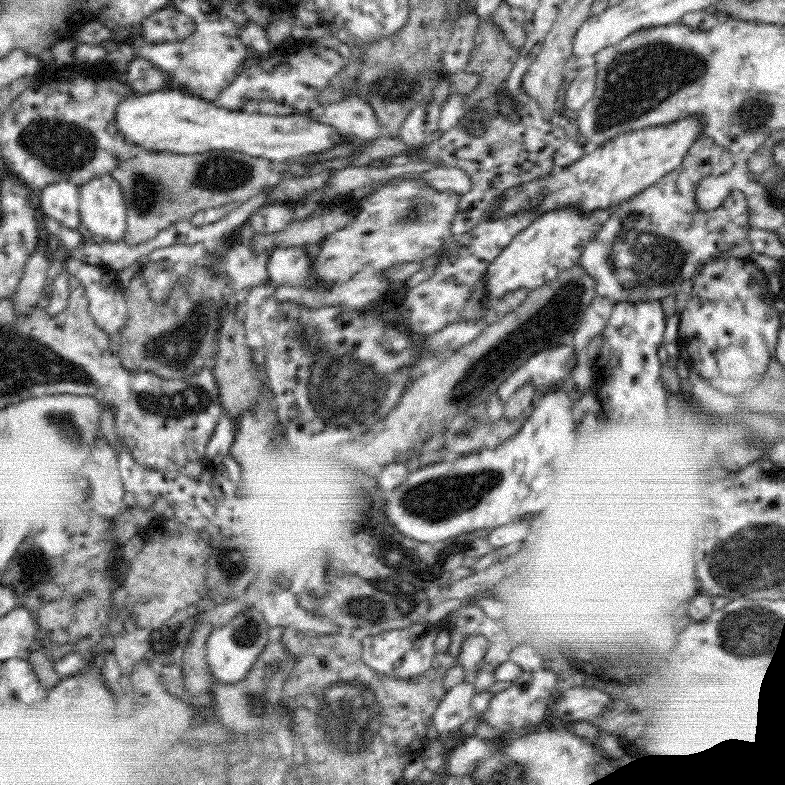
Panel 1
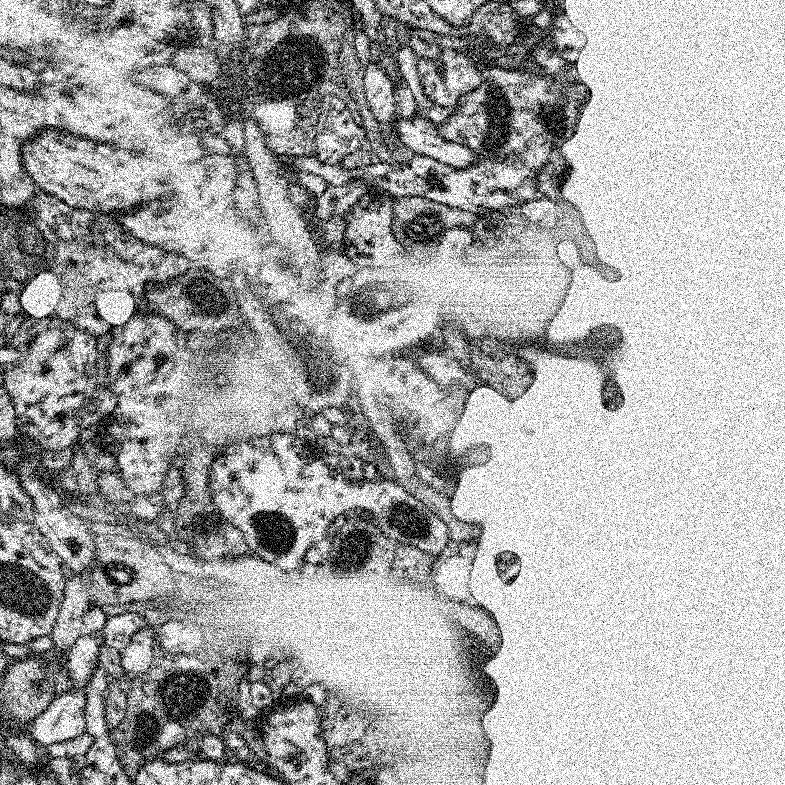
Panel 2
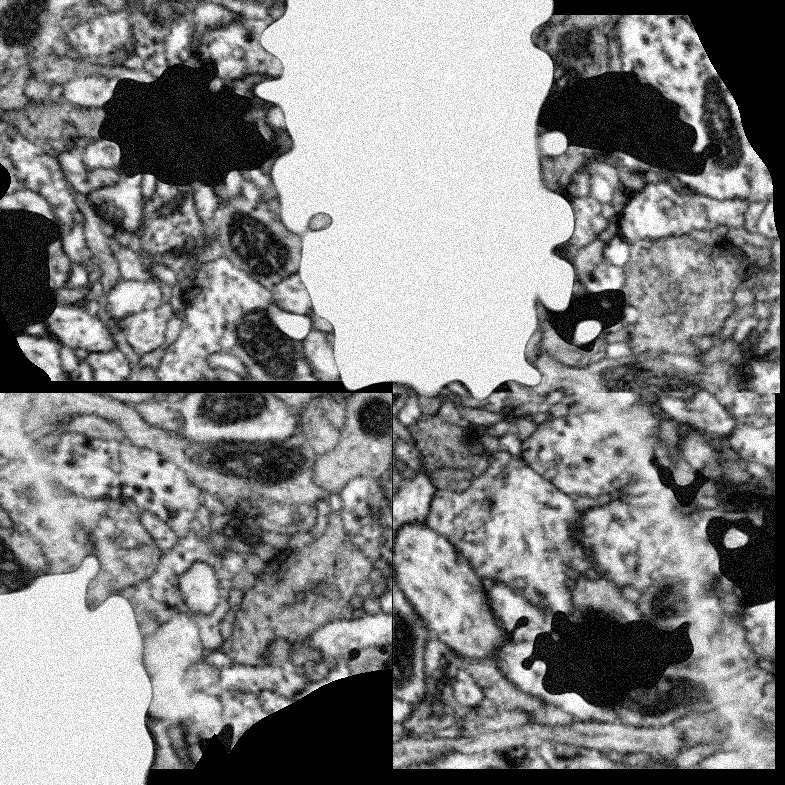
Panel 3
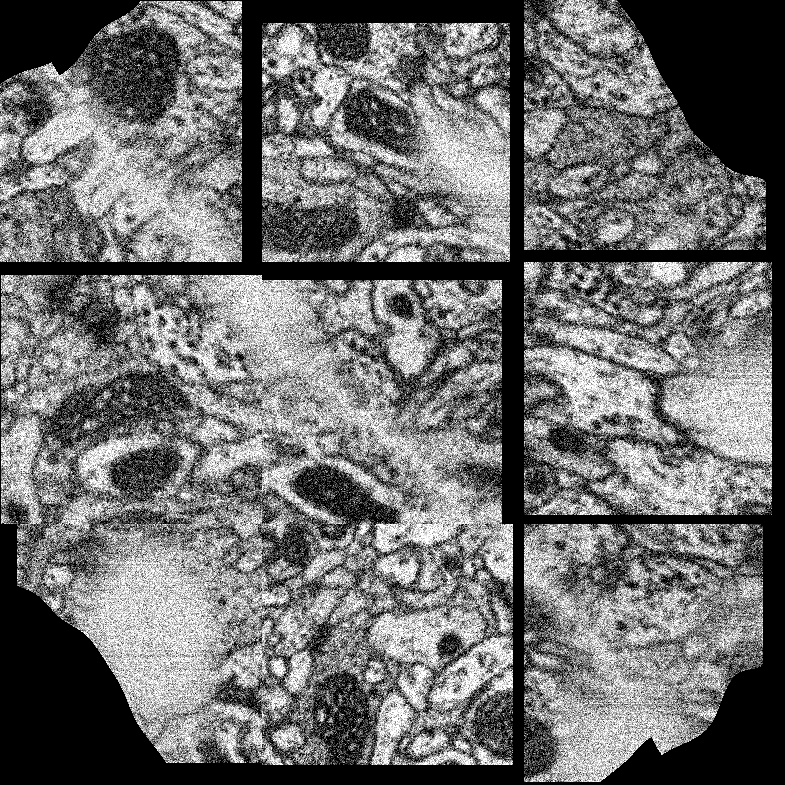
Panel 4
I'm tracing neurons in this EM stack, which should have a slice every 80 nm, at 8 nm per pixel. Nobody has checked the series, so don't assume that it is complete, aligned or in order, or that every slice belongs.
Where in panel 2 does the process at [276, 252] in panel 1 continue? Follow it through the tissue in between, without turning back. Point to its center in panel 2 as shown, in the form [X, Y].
[393, 308]

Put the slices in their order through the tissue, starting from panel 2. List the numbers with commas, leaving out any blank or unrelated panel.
2, 3, 4, 1

